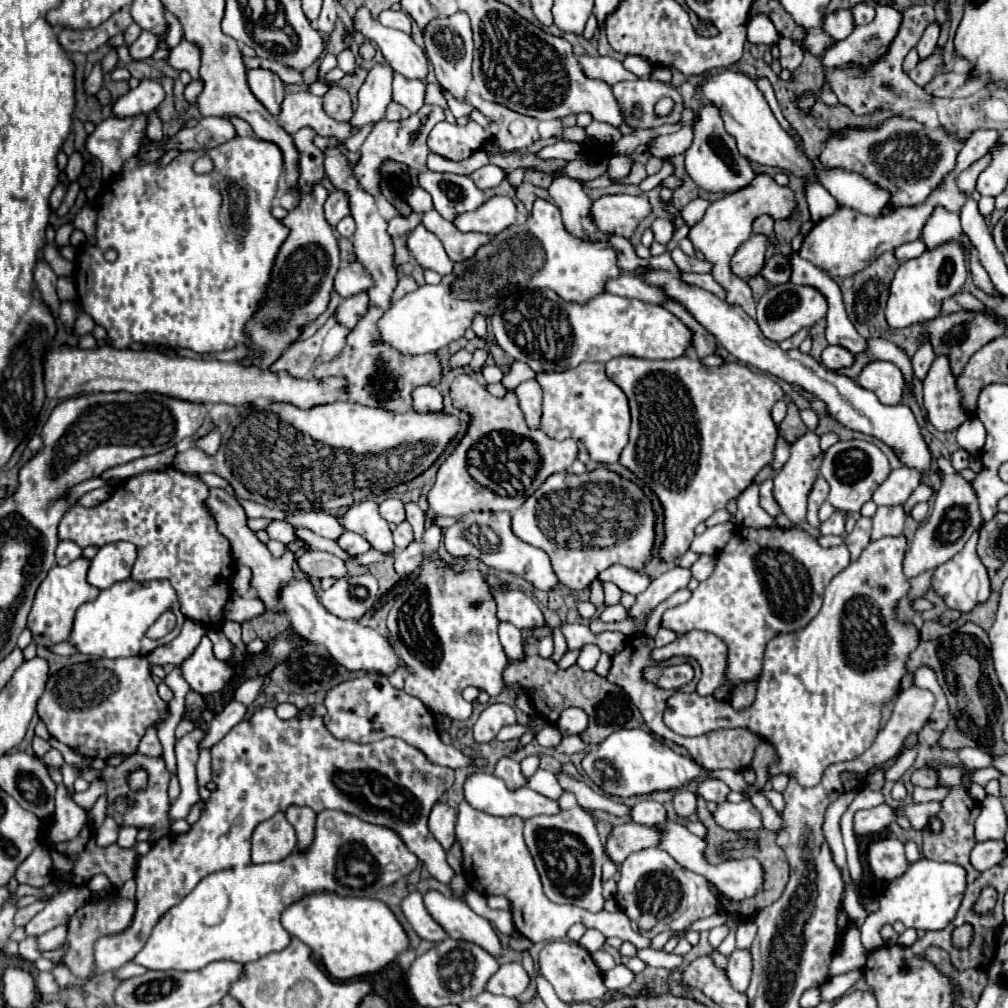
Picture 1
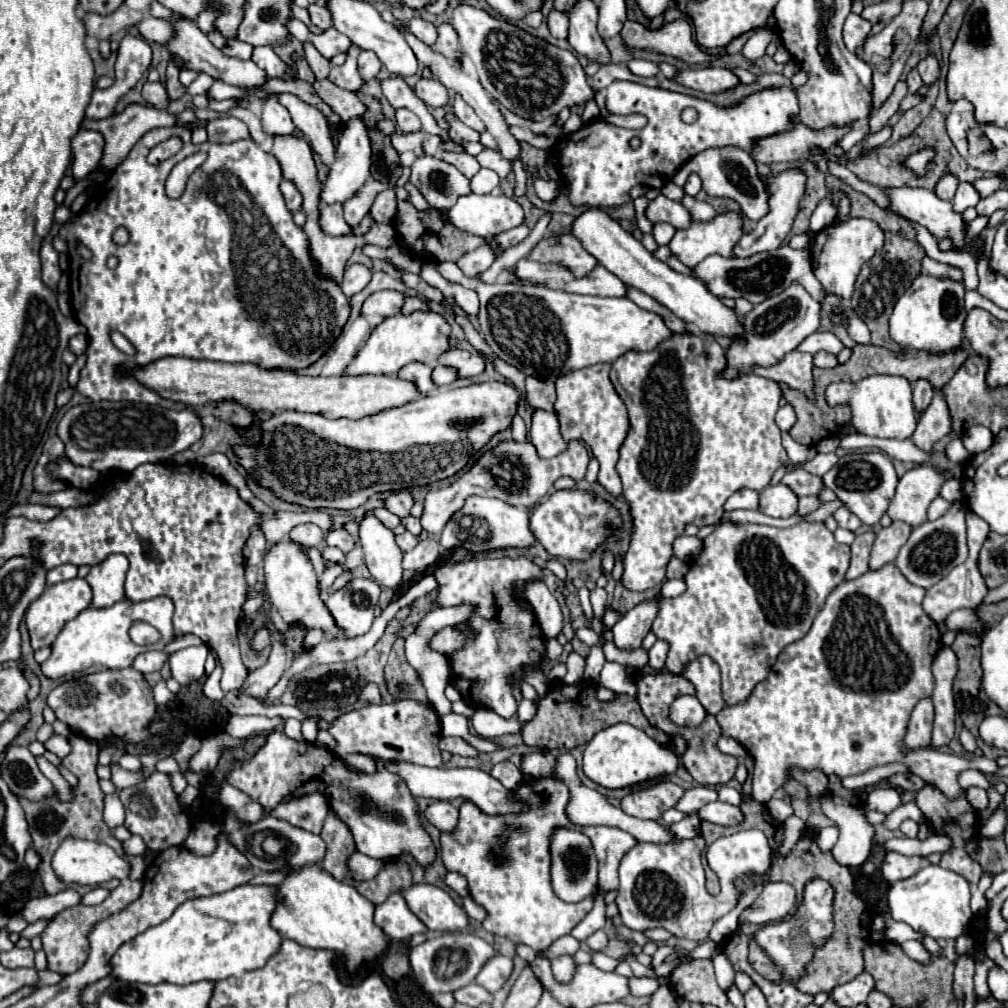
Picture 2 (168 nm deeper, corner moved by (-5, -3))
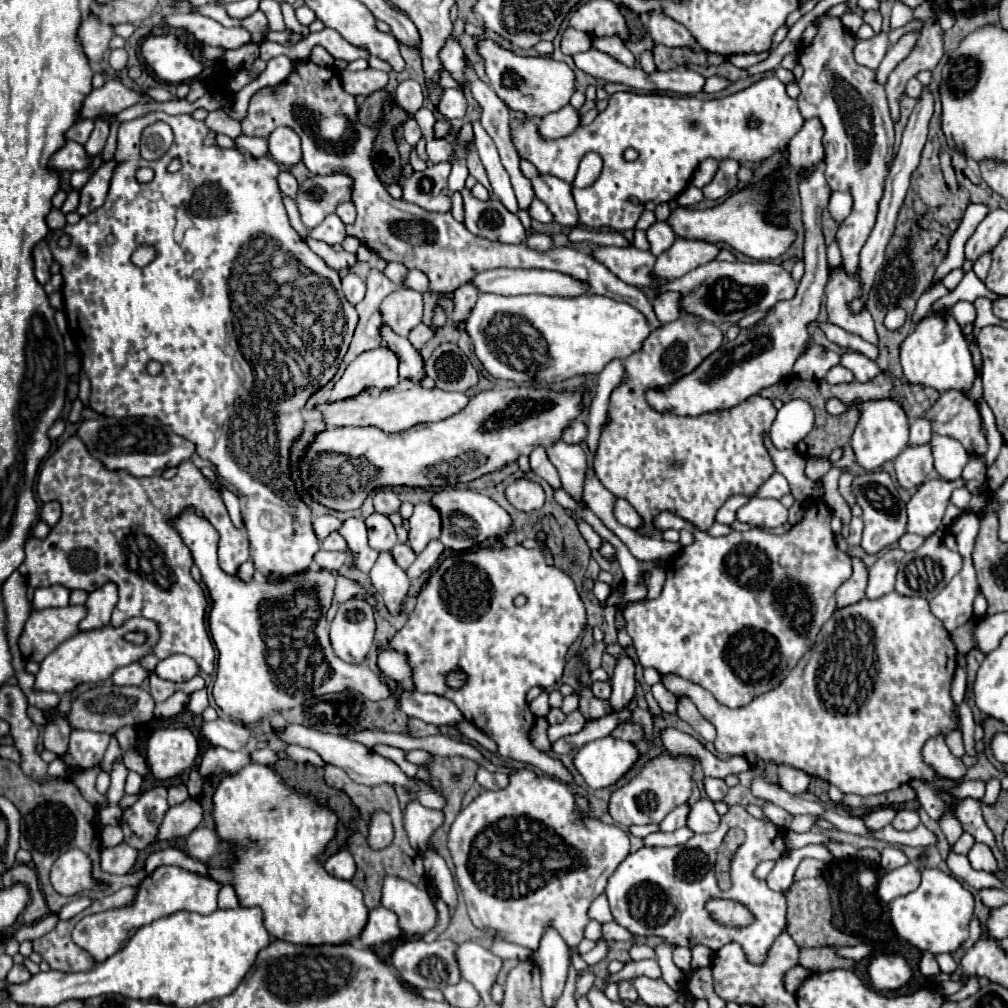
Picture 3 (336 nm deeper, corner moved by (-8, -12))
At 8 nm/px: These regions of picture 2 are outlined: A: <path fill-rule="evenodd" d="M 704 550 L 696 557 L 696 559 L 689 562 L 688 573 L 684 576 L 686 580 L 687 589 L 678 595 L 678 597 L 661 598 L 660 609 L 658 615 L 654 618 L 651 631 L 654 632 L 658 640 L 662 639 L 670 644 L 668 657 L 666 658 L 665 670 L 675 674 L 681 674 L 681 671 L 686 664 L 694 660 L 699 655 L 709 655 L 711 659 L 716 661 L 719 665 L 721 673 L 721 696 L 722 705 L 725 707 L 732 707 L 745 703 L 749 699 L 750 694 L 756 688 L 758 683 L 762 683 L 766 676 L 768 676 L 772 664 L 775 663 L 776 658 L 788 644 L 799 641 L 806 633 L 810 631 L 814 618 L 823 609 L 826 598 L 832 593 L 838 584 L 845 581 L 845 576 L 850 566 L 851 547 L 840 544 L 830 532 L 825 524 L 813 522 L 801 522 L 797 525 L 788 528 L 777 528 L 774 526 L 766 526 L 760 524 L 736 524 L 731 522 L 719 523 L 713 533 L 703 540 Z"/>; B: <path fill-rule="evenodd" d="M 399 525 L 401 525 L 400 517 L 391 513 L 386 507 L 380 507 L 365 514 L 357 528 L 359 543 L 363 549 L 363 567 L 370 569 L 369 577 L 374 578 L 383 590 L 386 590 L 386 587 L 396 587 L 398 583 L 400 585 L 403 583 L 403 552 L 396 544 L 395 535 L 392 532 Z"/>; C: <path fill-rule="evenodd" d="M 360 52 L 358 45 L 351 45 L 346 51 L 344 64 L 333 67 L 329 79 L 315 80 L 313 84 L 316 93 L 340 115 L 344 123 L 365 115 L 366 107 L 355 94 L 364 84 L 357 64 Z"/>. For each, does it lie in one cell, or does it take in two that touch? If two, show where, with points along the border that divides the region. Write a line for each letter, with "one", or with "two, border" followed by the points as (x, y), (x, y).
A: one
B: two, border (368, 513), (373, 514), (391, 530)
C: two, border (328, 79), (337, 86), (354, 92)

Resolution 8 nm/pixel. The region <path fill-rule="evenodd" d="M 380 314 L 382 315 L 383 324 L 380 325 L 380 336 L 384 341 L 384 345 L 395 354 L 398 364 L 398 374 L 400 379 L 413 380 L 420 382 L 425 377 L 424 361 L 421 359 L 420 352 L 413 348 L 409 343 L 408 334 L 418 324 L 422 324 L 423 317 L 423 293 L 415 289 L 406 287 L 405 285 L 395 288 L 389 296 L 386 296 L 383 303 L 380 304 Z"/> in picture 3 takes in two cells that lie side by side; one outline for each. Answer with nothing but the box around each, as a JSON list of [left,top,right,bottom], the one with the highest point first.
[[380,285,423,337],[380,325,425,382]]

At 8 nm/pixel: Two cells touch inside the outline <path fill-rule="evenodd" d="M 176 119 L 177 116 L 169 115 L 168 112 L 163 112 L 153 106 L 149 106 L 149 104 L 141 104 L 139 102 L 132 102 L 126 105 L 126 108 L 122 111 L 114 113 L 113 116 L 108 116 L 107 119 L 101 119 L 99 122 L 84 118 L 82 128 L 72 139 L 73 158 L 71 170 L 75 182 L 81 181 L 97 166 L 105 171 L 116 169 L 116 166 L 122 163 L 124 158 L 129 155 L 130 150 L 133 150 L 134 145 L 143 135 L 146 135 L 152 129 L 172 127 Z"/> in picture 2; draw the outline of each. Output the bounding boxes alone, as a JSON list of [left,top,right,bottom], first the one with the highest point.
[[82,102,177,171],[71,128,105,182]]

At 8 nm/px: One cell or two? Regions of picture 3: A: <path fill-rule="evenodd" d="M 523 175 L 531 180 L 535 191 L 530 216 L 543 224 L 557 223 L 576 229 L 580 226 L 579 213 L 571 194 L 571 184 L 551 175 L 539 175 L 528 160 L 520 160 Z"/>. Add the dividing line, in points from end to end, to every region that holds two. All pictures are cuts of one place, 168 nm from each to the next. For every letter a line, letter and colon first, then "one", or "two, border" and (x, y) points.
A: two, border (536, 199), (540, 199), (546, 205), (554, 221)

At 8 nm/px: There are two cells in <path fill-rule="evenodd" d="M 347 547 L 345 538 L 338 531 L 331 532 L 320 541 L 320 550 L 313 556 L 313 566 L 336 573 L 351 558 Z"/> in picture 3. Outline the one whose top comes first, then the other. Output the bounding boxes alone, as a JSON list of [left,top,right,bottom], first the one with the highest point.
[[320,531,348,551],[313,549,350,573]]

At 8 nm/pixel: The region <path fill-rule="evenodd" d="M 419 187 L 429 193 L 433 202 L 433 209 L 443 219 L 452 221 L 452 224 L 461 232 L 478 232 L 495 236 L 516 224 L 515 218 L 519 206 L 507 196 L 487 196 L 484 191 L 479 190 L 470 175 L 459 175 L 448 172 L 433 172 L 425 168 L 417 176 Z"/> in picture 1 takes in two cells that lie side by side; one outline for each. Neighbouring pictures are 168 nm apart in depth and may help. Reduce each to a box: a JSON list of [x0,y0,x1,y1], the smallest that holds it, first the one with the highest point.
[[417,168,487,221],[452,196,518,237]]

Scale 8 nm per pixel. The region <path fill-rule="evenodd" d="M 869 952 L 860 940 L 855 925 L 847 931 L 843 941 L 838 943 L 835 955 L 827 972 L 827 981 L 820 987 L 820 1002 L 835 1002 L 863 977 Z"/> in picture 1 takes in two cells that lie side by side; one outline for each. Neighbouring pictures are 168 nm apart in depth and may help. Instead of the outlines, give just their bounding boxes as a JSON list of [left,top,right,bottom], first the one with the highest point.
[[827,925,869,979],[820,970,863,1002]]

